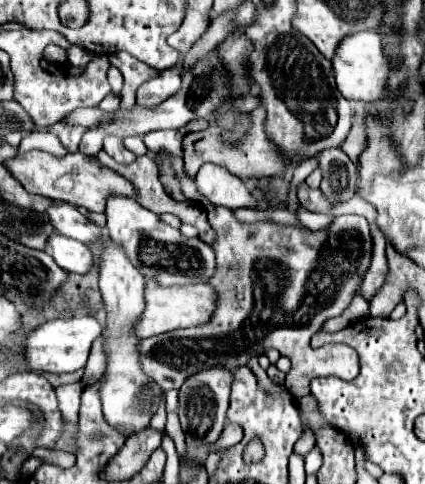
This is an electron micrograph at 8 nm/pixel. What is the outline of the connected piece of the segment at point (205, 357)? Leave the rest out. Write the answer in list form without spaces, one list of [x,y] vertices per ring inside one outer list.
[[[171,157],[173,169],[181,181],[183,193],[187,199],[197,201],[205,207],[209,215],[209,223],[215,231],[215,241],[211,243],[215,257],[217,257],[217,271],[209,279],[209,285],[217,293],[217,311],[211,315],[211,319],[197,327],[187,329],[175,329],[163,335],[155,335],[149,339],[139,341],[139,363],[143,373],[155,381],[163,391],[179,389],[183,381],[205,369],[205,367],[229,367],[237,369],[247,363],[247,359],[255,355],[263,355],[263,349],[273,347],[281,355],[285,355],[291,361],[291,369],[285,377],[287,391],[299,399],[309,395],[309,383],[313,377],[339,377],[343,381],[355,379],[359,373],[359,357],[357,352],[344,344],[328,344],[317,349],[311,349],[309,341],[311,335],[321,329],[321,325],[329,317],[339,317],[353,301],[353,297],[361,291],[363,277],[369,269],[371,255],[373,255],[373,237],[369,231],[369,223],[365,217],[359,215],[341,215],[335,217],[333,223],[327,229],[311,231],[311,229],[299,229],[269,221],[259,223],[239,223],[233,217],[233,211],[227,207],[215,207],[209,201],[201,199],[201,195],[195,189],[193,179],[185,179],[181,175],[183,171],[183,159]]]

